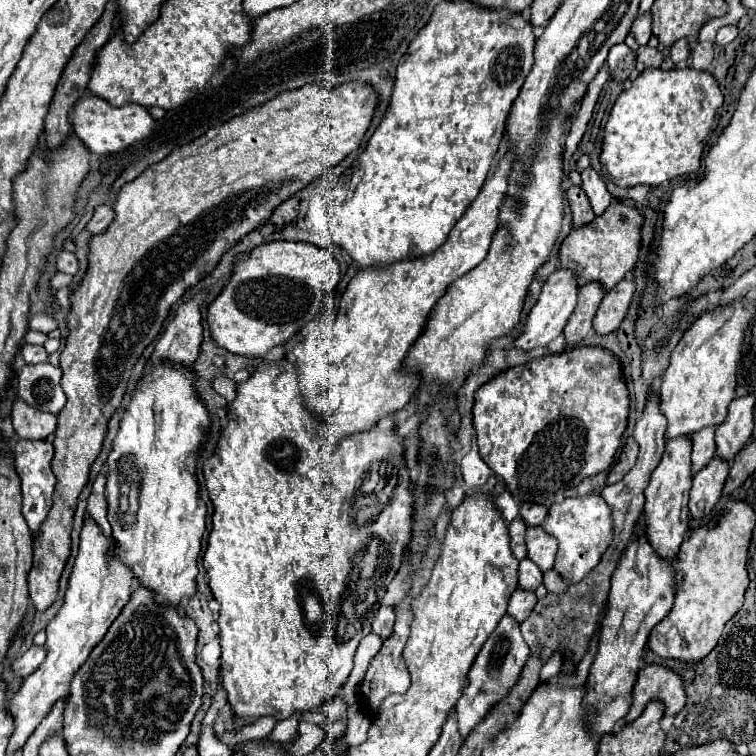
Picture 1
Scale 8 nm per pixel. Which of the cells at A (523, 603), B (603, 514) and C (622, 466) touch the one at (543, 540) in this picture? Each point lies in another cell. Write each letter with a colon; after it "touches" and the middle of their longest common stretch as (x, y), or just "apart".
A: apart
B: touches (556, 542)
C: apart

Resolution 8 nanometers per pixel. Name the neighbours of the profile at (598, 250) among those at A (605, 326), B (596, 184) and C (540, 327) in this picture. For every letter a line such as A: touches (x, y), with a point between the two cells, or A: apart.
A: touches (620, 281)
B: touches (606, 209)
C: touches (573, 273)

